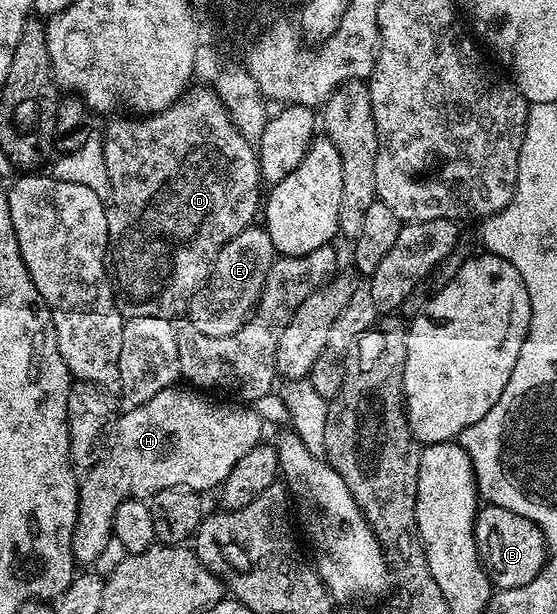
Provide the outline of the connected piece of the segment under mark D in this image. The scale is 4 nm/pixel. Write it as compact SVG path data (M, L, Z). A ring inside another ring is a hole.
M209 88L203 90L191 89L182 94L166 110L161 110L149 116L126 116L130 118L114 118L106 126L106 134L101 135L104 148L104 164L108 168L110 181L110 197L106 202L106 215L108 216L108 273L114 287L114 299L118 311L123 319L127 318L168 318L177 319L177 314L187 309L194 293L210 276L210 268L214 265L216 256L232 236L236 236L245 226L251 225L254 218L260 214L260 175L258 172L258 156L251 139L245 138L230 119L226 105L219 100L217 94Z

